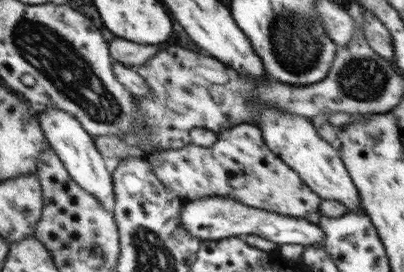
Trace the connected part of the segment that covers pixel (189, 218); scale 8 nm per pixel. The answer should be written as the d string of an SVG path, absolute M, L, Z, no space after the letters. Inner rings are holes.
M221 196L193 200L184 204L180 212L181 228L187 234L196 236L201 241L228 239L229 237L244 237L257 235L265 240L282 244L302 244L303 246L322 246L325 234L319 225L311 224L306 219L281 216L277 212L257 210L235 200L227 200Z

